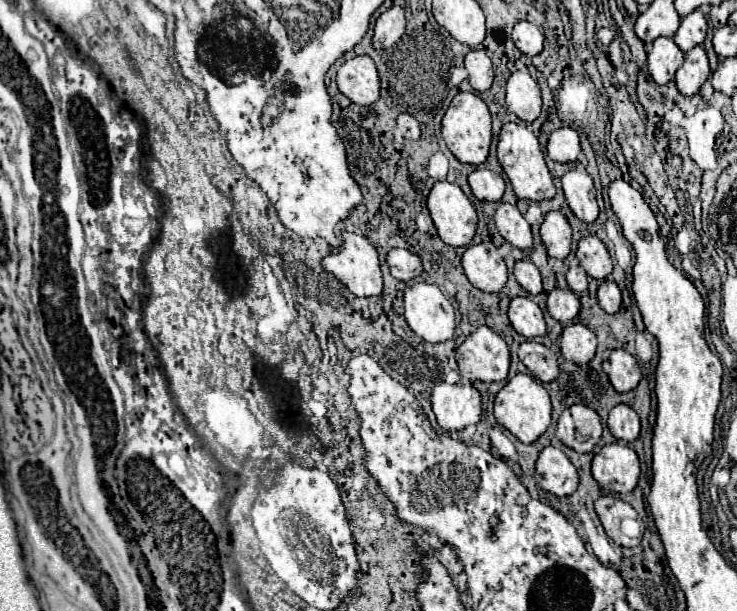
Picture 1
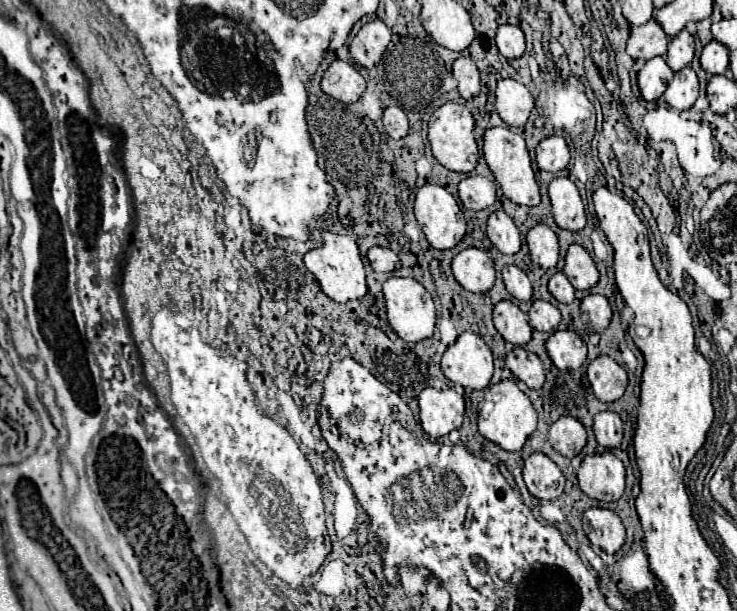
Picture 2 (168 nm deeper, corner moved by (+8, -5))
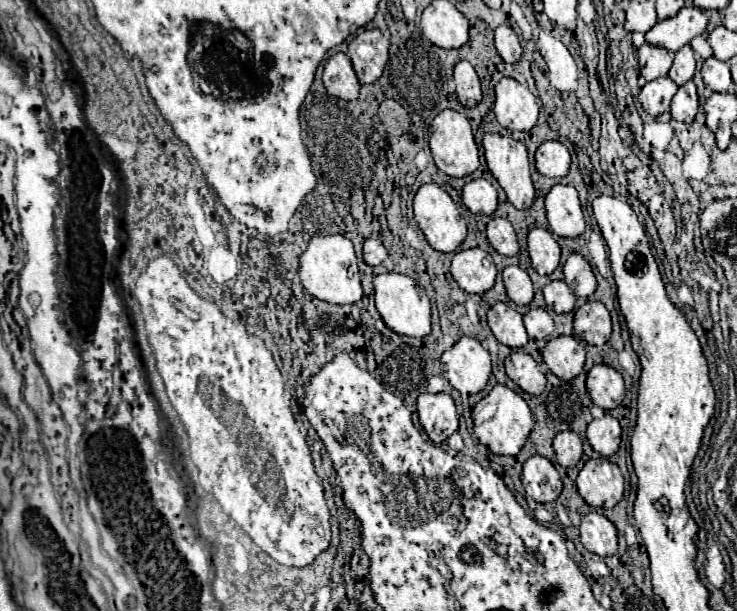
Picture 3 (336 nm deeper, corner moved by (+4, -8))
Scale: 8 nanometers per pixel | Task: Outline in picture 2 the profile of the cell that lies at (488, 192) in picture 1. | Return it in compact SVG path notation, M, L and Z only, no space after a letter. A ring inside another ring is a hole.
M468 175L460 181L458 195L466 209L486 209L496 201L496 183L480 175Z

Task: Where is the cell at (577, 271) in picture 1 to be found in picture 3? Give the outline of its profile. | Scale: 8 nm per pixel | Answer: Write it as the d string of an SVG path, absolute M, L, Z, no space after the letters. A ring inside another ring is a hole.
M554 280L548 282L542 290L544 294L544 302L550 310L554 310L556 314L568 314L574 310L576 304L576 296L574 292L568 288L568 284L564 280Z

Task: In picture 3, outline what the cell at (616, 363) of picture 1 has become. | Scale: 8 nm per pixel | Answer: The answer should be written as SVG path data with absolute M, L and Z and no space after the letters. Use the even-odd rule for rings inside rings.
M596 364L588 372L586 388L592 402L604 410L612 410L624 400L624 380L614 368L606 364Z

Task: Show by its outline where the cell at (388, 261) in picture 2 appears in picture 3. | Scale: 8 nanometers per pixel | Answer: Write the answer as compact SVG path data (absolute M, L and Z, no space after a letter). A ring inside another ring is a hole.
M366 240L362 254L364 254L364 262L370 266L378 266L388 258L388 250L382 246L380 240Z

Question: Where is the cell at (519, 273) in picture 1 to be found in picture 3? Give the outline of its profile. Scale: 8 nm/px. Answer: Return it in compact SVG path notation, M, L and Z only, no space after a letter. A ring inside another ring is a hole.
M506 266L502 272L502 278L504 278L506 294L514 304L526 306L532 302L532 298L534 298L532 280L520 266Z

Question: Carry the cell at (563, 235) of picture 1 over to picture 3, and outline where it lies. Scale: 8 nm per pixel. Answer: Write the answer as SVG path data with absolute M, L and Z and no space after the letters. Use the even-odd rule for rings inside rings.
M534 228L528 234L528 254L532 268L540 276L552 274L560 264L560 246L552 238L552 234L544 228Z

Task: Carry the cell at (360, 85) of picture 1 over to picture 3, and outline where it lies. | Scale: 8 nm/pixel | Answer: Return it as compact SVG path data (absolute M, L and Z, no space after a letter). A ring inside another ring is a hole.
M336 52L324 64L322 84L330 96L340 100L356 100L360 92L360 82L354 74L352 60L344 52Z

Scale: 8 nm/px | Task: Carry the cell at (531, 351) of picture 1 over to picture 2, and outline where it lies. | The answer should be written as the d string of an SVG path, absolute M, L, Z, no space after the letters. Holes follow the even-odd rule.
M514 347L506 355L506 367L514 373L514 377L524 381L528 385L528 389L540 389L546 381L544 367L542 367L542 361L538 359L538 355L530 353L522 347Z

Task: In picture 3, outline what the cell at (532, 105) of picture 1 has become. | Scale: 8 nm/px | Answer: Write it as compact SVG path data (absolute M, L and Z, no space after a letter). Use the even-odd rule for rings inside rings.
M502 78L496 84L494 114L506 130L528 132L538 120L538 104L528 86L522 86L514 78Z

